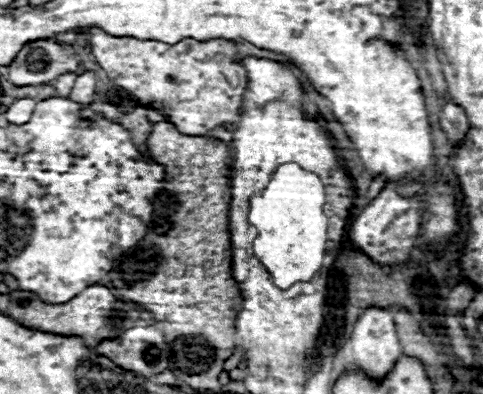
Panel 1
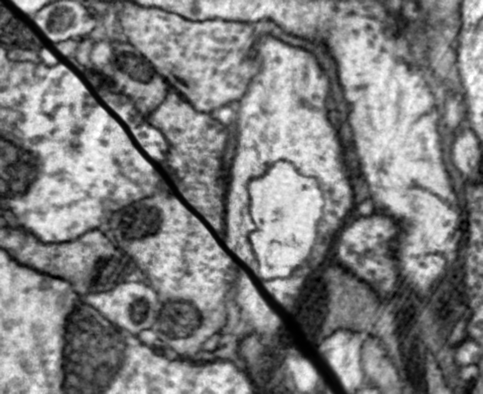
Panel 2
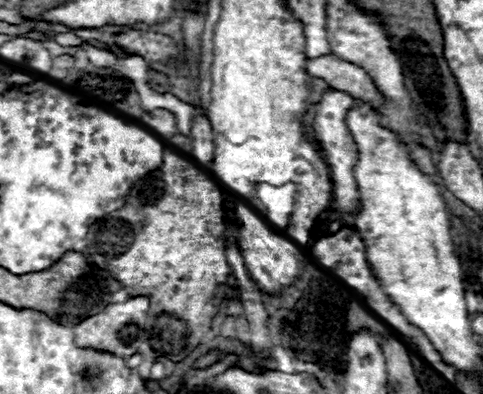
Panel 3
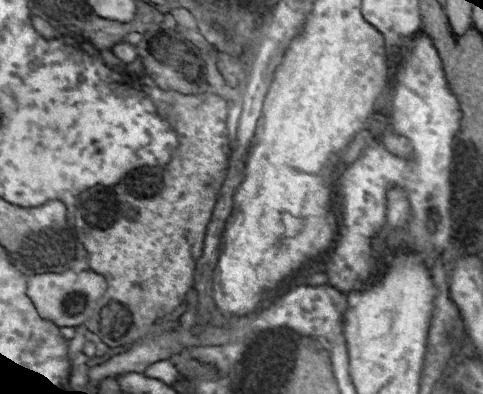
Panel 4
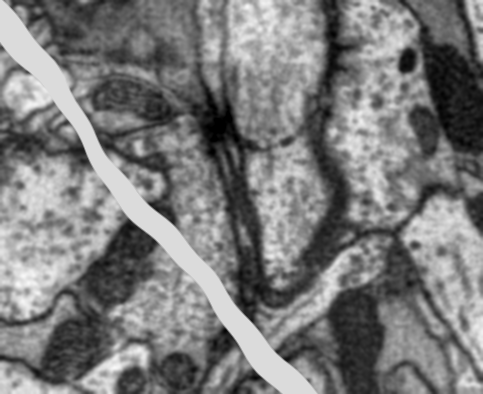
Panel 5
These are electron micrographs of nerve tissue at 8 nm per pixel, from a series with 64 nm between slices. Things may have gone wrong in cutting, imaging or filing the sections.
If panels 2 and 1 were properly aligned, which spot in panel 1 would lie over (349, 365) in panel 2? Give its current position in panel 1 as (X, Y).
(386, 350)

